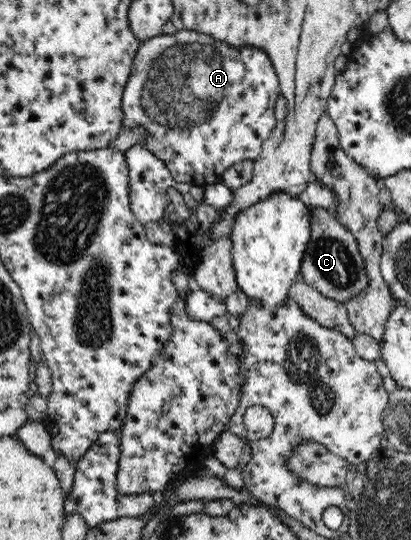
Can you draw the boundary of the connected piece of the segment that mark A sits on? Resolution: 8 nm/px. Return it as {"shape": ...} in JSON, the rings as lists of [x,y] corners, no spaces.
{"shape":[[[177,30],[141,42],[125,84],[123,127],[146,130],[143,148],[166,165],[174,182],[201,187],[221,183],[222,174],[237,162],[258,160],[263,143],[278,123],[275,108],[282,93],[269,55],[255,47],[237,49],[197,31]]]}

